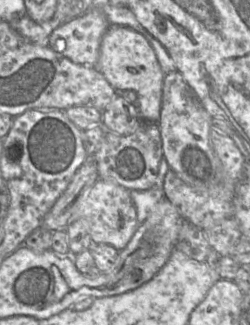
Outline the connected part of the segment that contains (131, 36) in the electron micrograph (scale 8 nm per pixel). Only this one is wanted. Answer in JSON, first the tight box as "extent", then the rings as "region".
{"extent":[95,25,165,122],"region":[[[110,25],[102,38],[95,66],[116,91],[131,89],[137,93],[136,107],[141,120],[158,122],[165,74],[154,49],[142,34],[125,26]]]}

